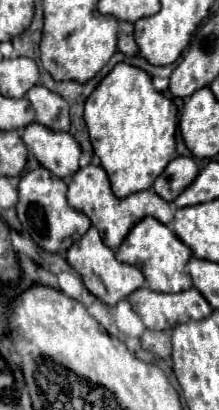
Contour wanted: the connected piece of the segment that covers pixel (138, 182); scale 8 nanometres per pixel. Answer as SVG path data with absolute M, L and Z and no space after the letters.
M118 63L86 99L84 121L94 153L106 169L116 197L150 189L154 179L176 157L176 105L154 89L152 77L134 65Z

